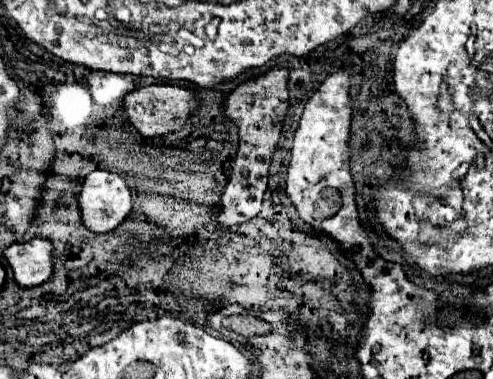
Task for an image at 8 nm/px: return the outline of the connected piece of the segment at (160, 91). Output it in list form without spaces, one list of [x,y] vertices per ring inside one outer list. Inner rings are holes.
[[[147,85],[141,89],[135,89],[125,95],[123,99],[123,111],[127,121],[143,135],[143,137],[157,137],[177,131],[191,111],[197,107],[197,97],[191,89],[181,89],[175,85]]]

